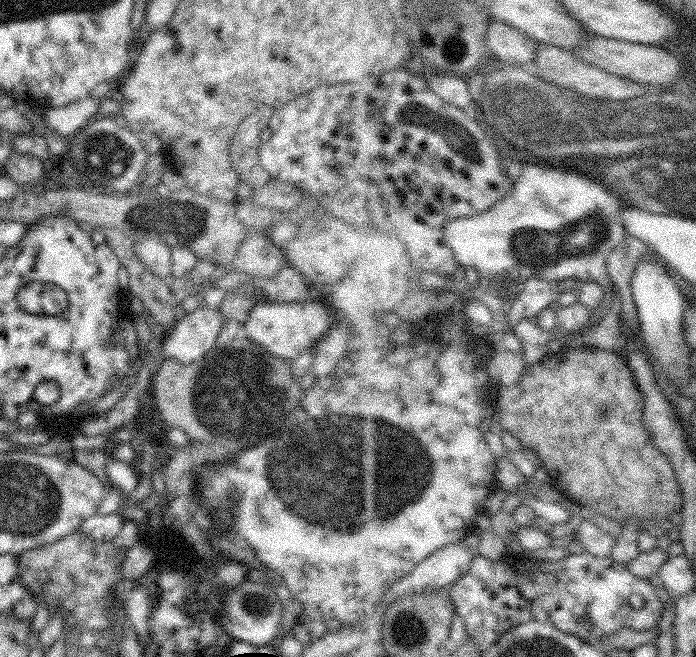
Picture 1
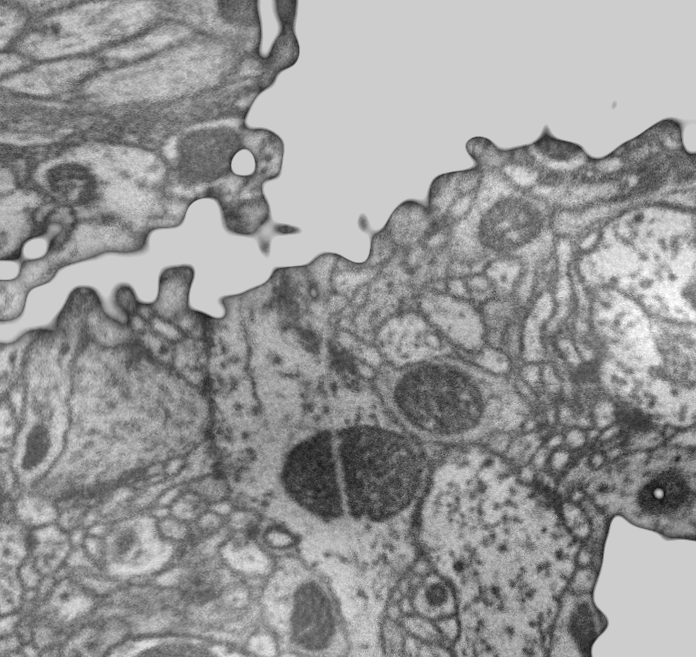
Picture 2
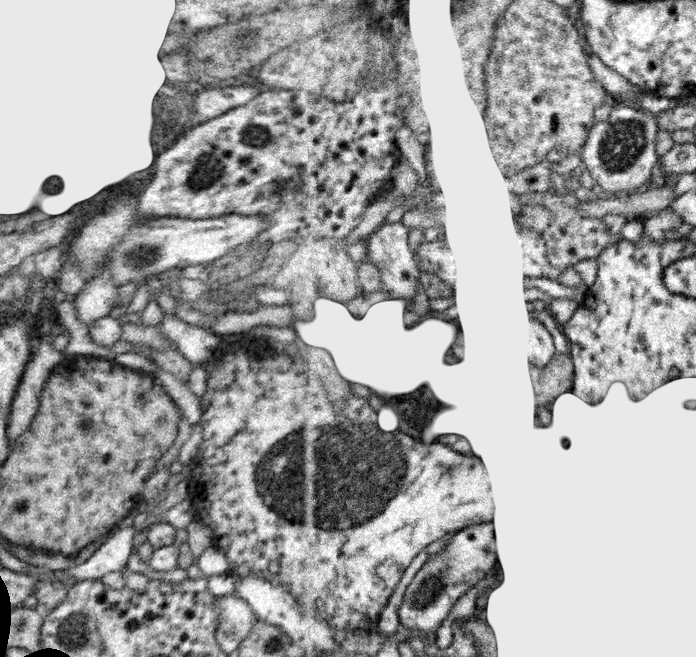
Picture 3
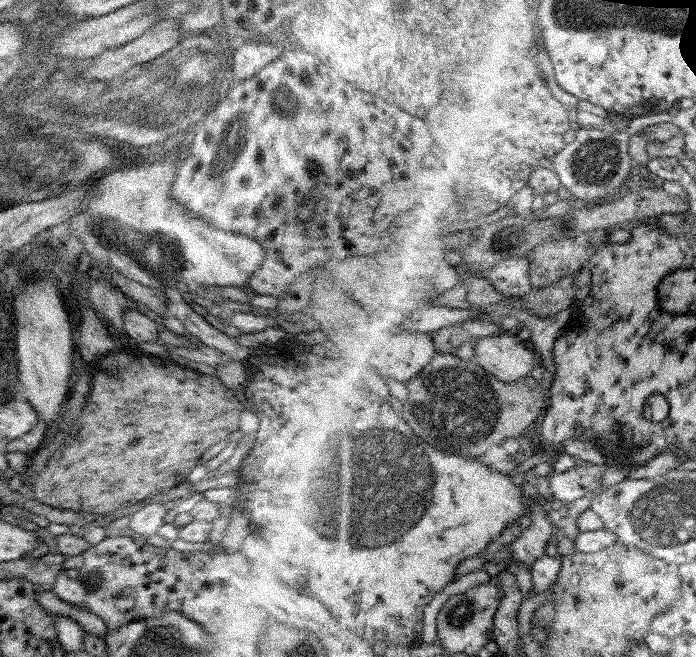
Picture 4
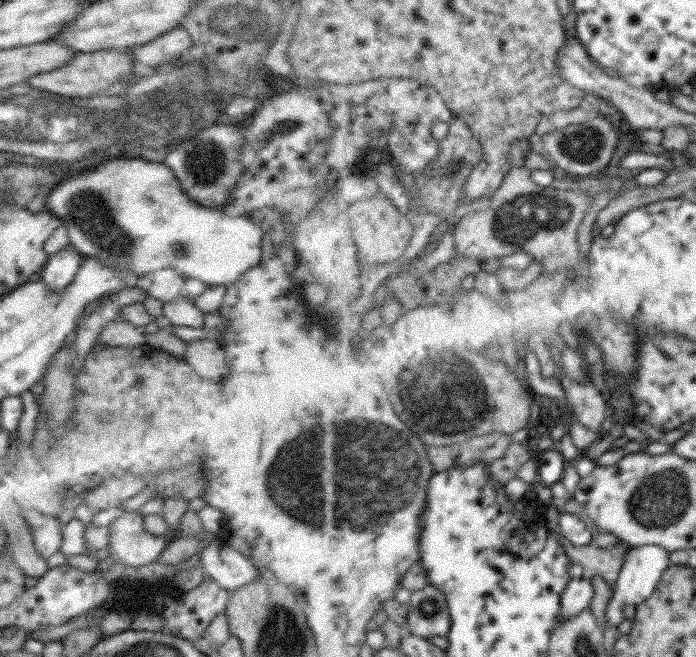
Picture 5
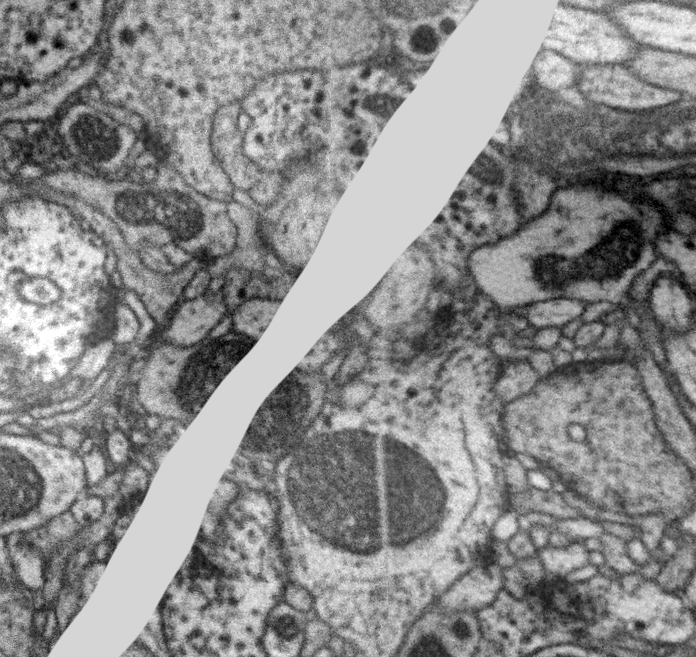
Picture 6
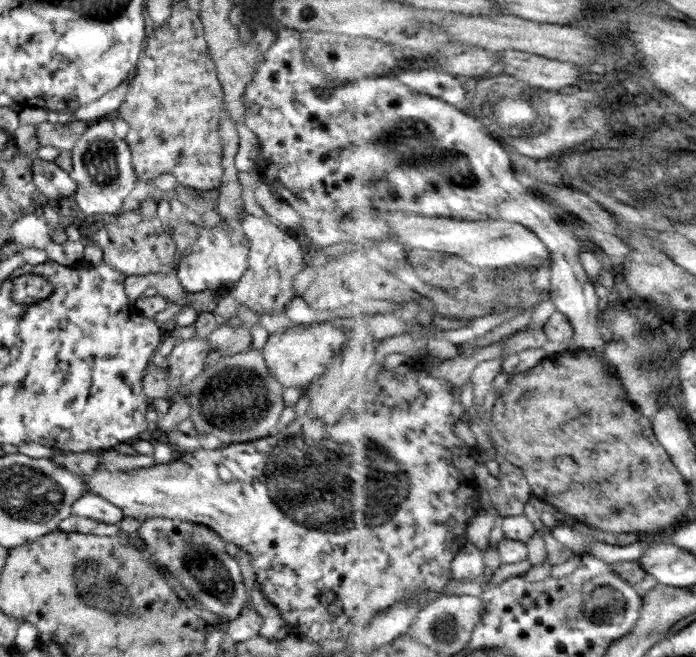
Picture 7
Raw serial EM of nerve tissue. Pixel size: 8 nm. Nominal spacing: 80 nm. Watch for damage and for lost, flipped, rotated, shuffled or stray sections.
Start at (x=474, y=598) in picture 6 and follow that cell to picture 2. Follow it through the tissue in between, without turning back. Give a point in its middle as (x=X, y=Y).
(x=240, y=554)

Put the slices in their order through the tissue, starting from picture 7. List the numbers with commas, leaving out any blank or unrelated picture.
7, 3, 4, 1, 6, 5, 2

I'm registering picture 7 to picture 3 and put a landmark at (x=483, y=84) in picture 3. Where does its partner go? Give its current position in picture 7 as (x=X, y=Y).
(x=225, y=104)

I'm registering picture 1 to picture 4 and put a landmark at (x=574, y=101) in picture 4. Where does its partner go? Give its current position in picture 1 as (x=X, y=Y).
(x=111, y=88)

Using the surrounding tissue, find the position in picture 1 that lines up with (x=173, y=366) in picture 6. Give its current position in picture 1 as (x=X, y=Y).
(x=187, y=377)

